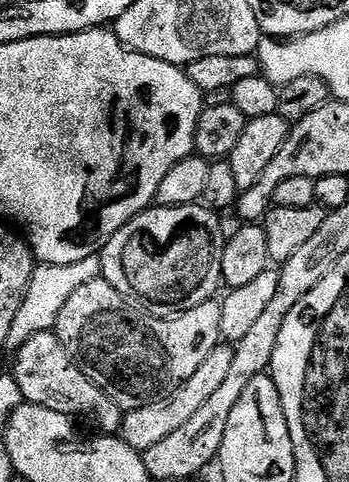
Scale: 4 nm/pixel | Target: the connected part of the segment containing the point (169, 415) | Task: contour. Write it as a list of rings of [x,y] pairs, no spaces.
[[[228,344],[218,345],[214,352],[210,352],[210,356],[206,356],[206,360],[202,360],[198,372],[194,372],[194,376],[190,376],[190,380],[186,380],[186,384],[180,389],[158,402],[150,402],[137,410],[127,411],[122,423],[124,443],[132,450],[143,452],[154,448],[154,444],[166,440],[170,432],[182,428],[182,424],[186,424],[186,420],[190,420],[190,416],[194,416],[194,412],[198,412],[198,408],[206,404],[206,400],[210,400],[210,395],[223,384],[226,376],[230,376],[230,364],[234,364],[233,347]]]

